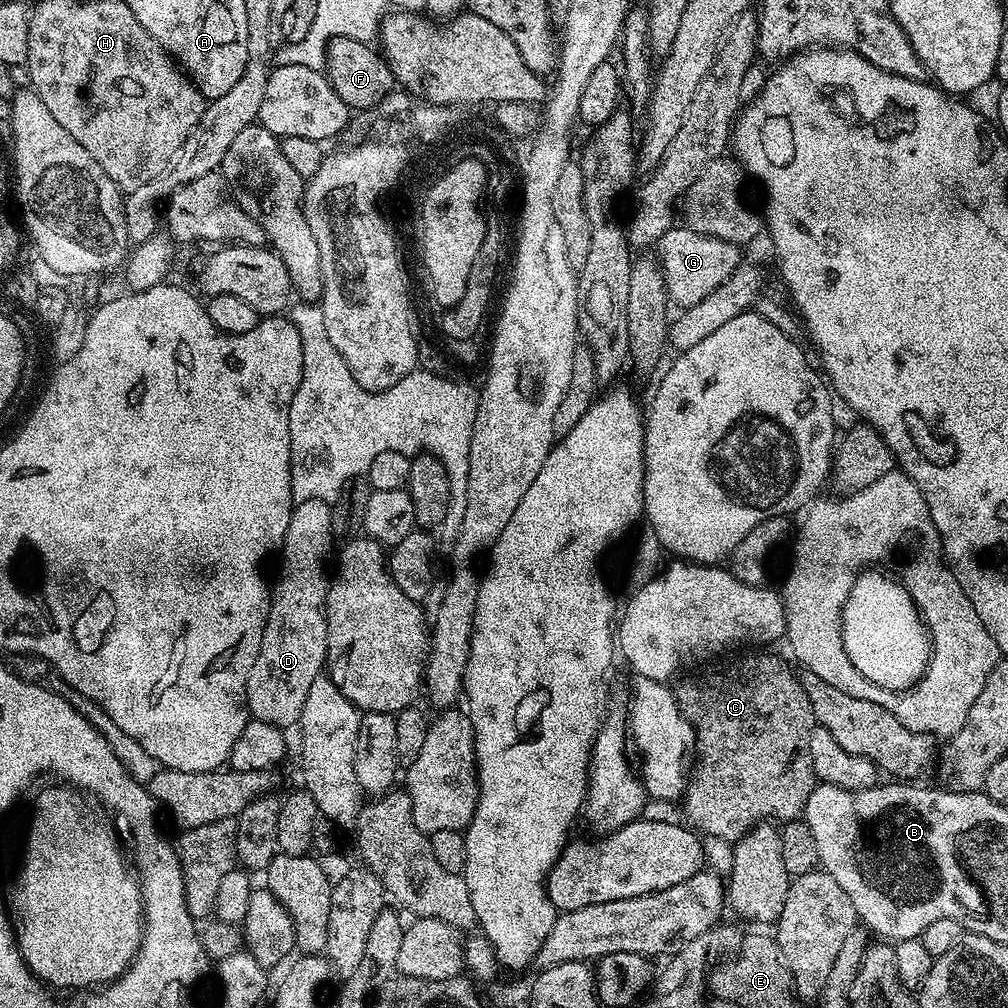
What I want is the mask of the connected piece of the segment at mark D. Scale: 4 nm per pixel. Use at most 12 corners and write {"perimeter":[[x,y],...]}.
{"perimeter":[[299,501],[278,552],[251,719],[288,730],[326,668],[331,507]]}

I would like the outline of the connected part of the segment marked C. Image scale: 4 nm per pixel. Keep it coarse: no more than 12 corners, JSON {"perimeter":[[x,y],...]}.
{"perimeter":[[744,656],[674,691],[693,829],[803,817],[818,725],[800,677]]}

